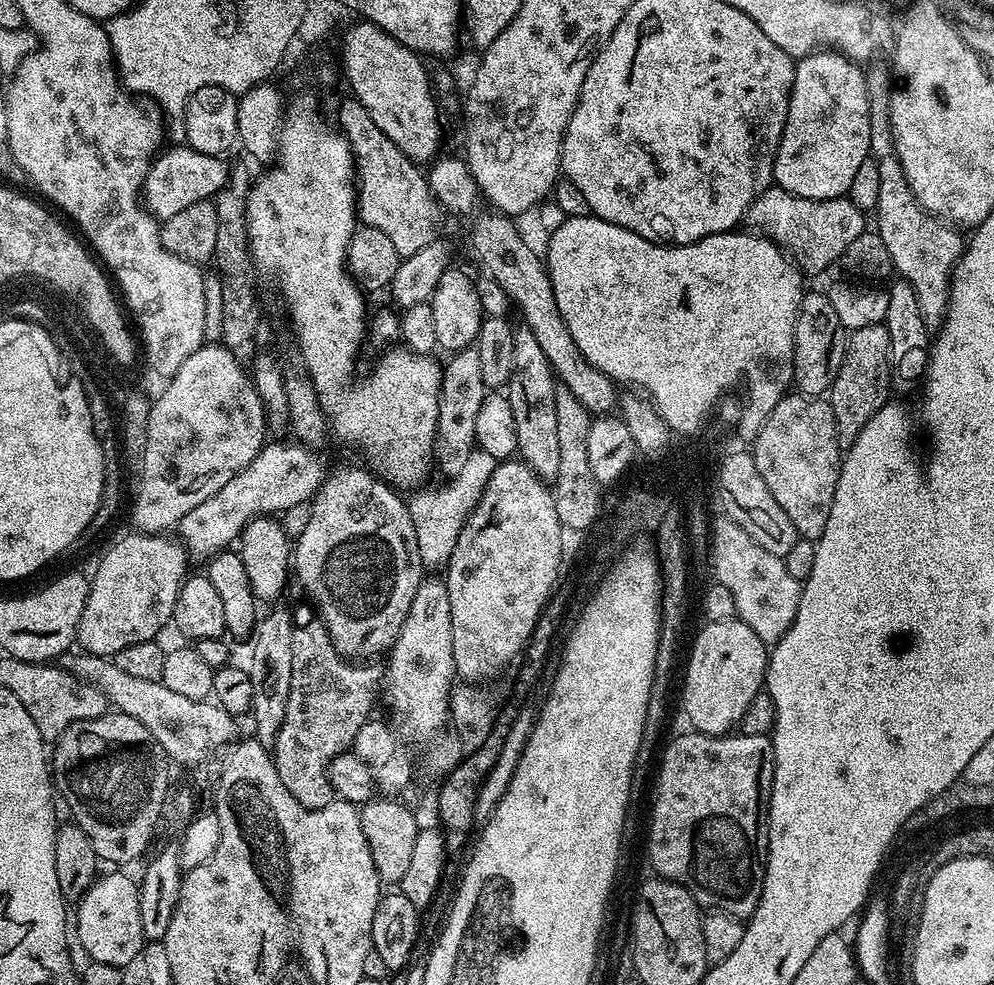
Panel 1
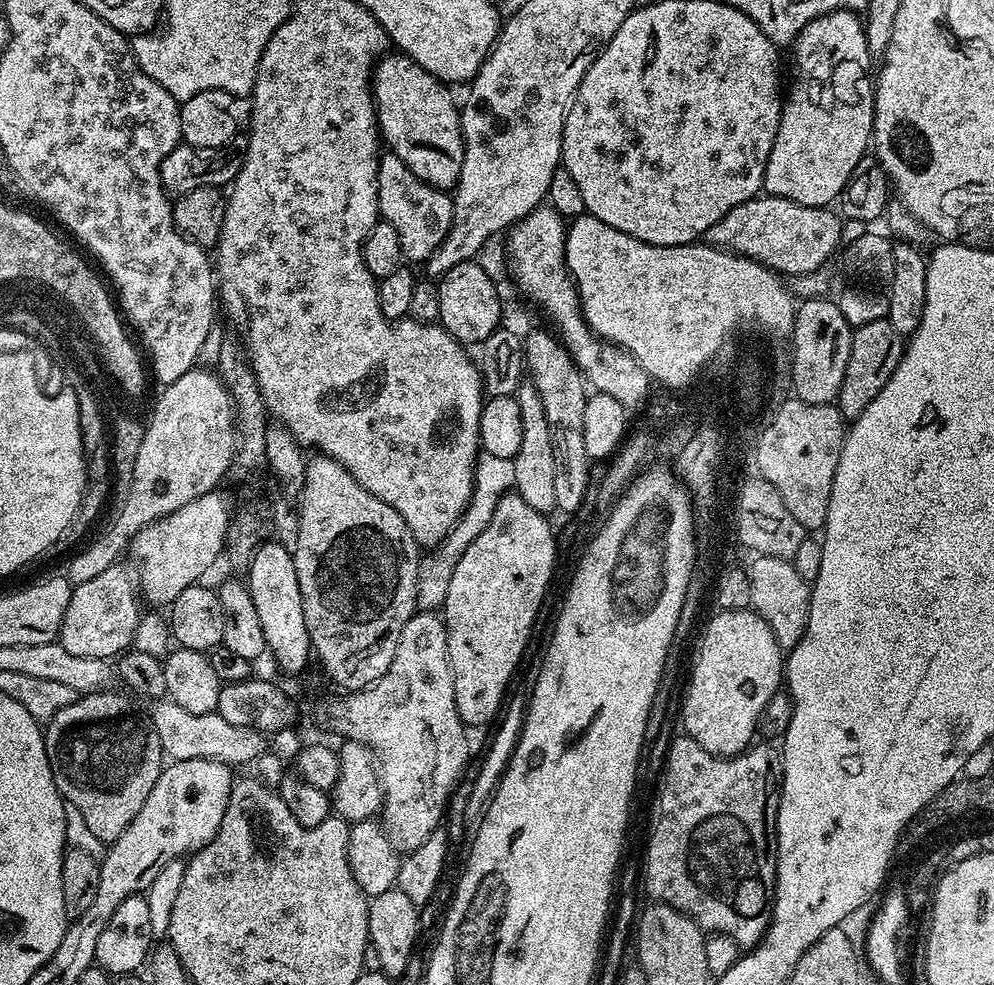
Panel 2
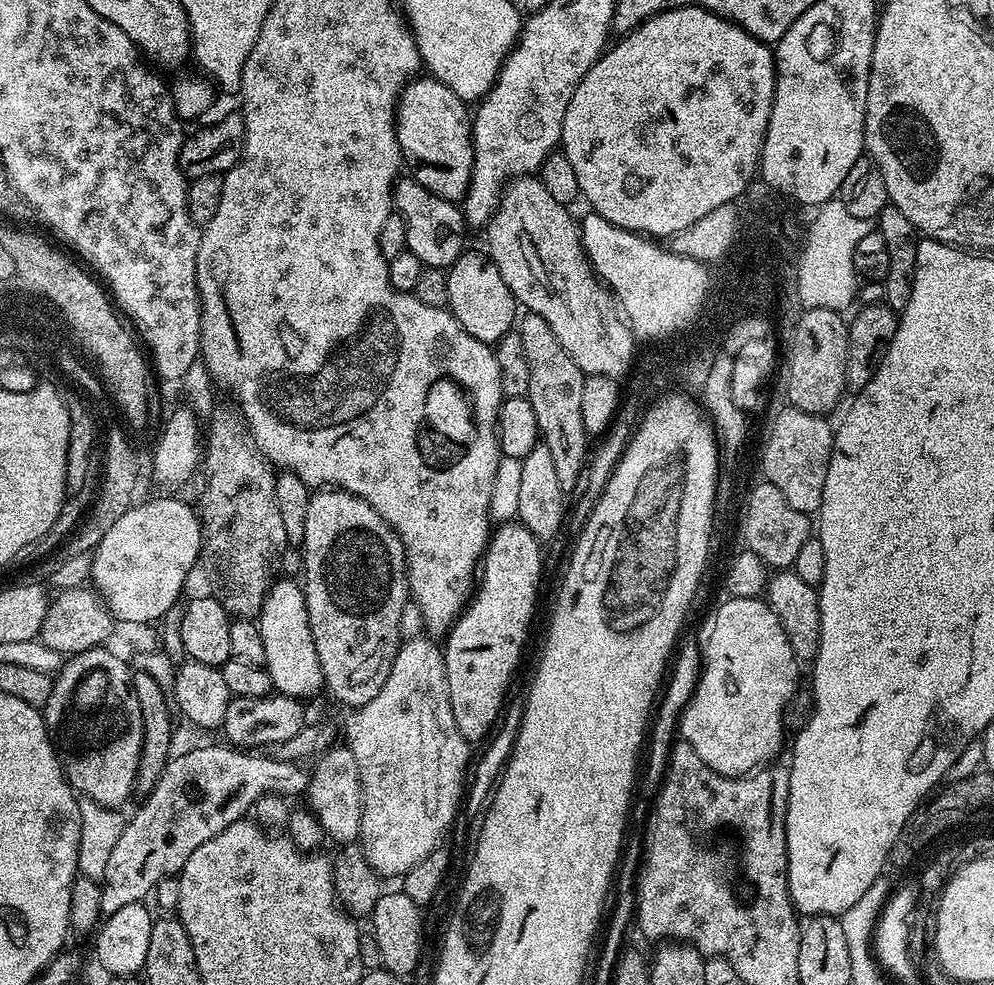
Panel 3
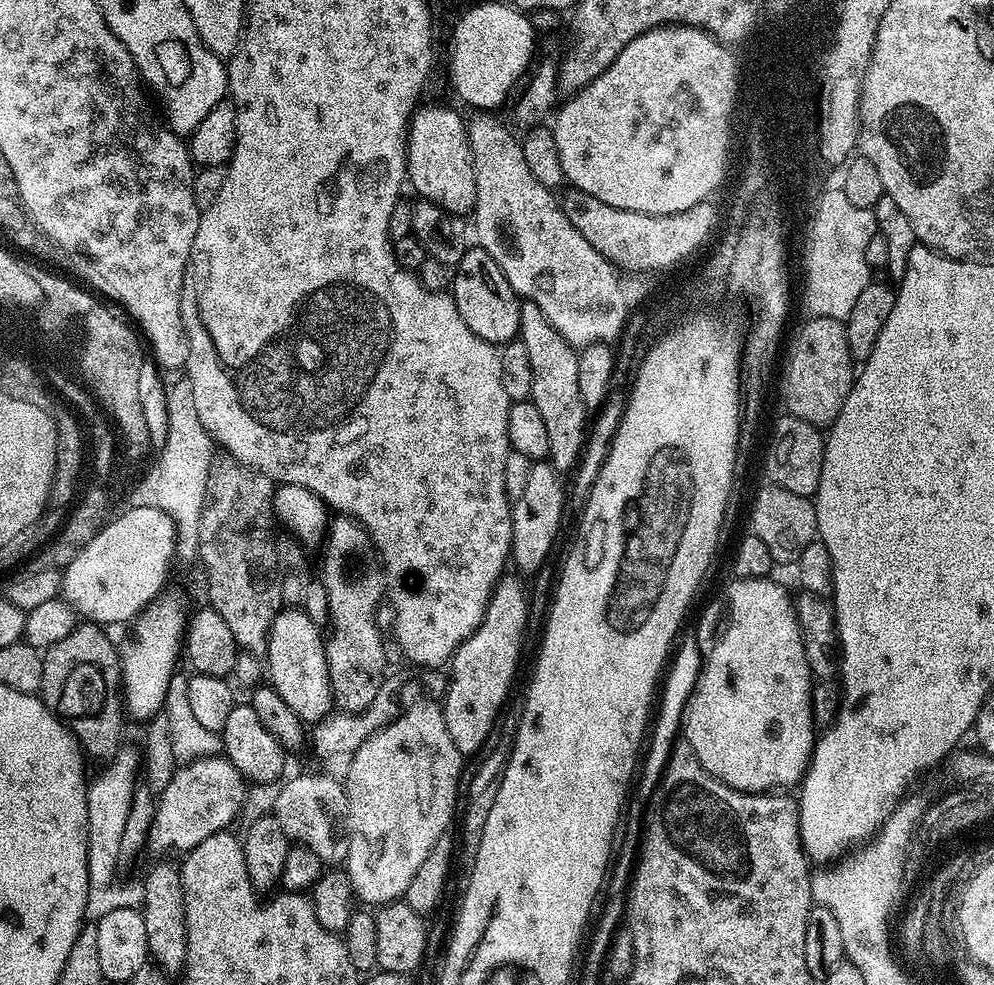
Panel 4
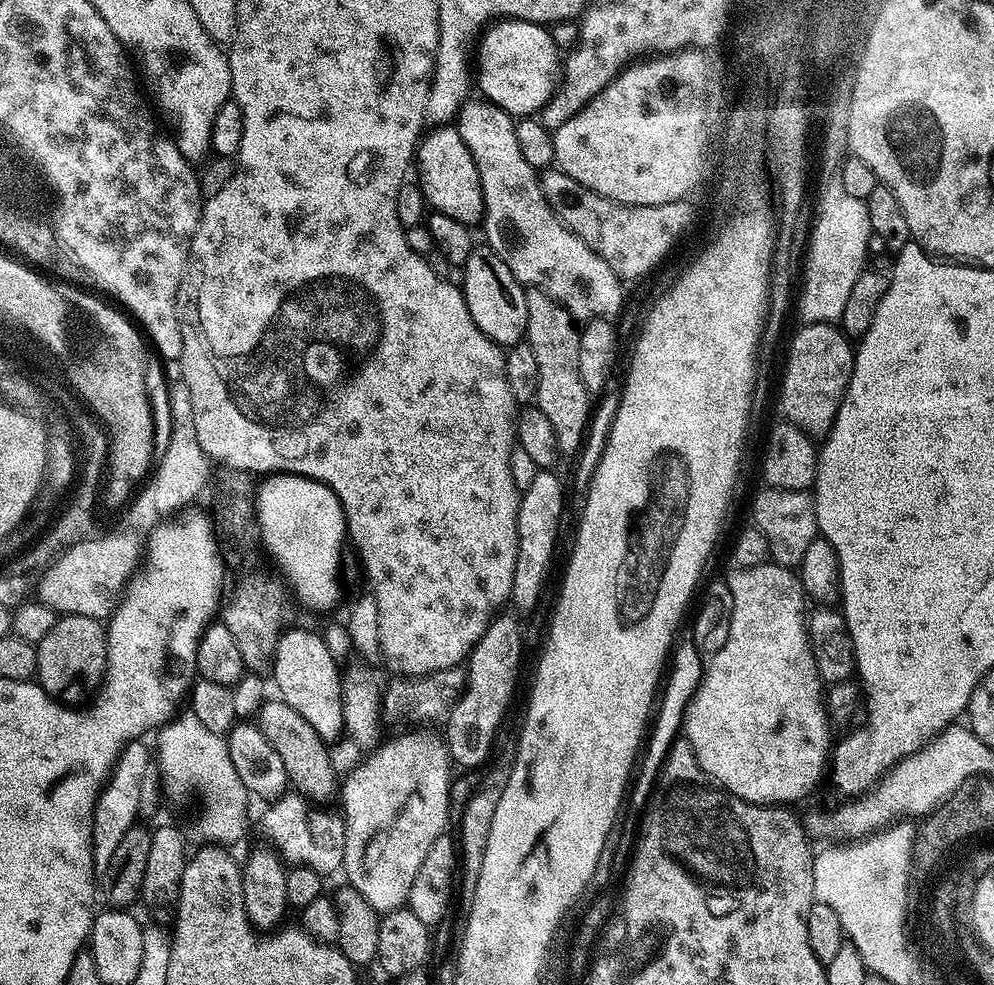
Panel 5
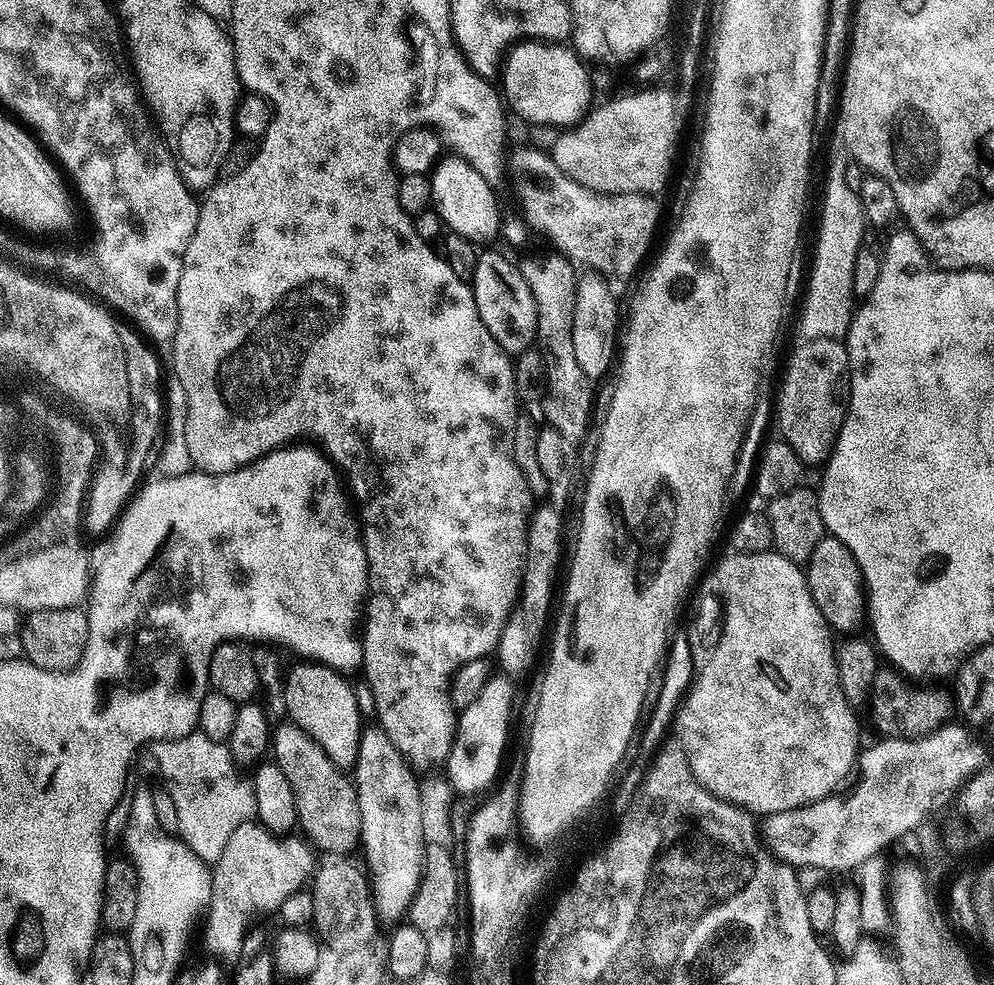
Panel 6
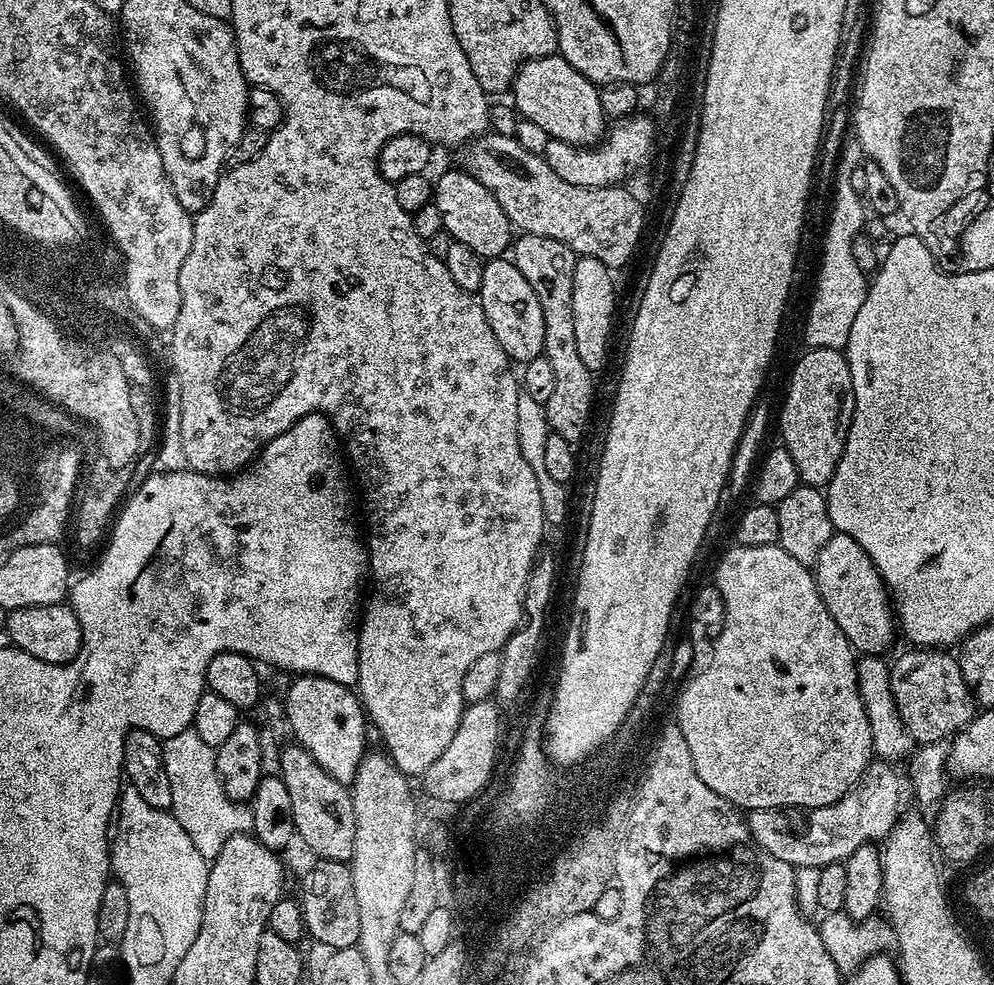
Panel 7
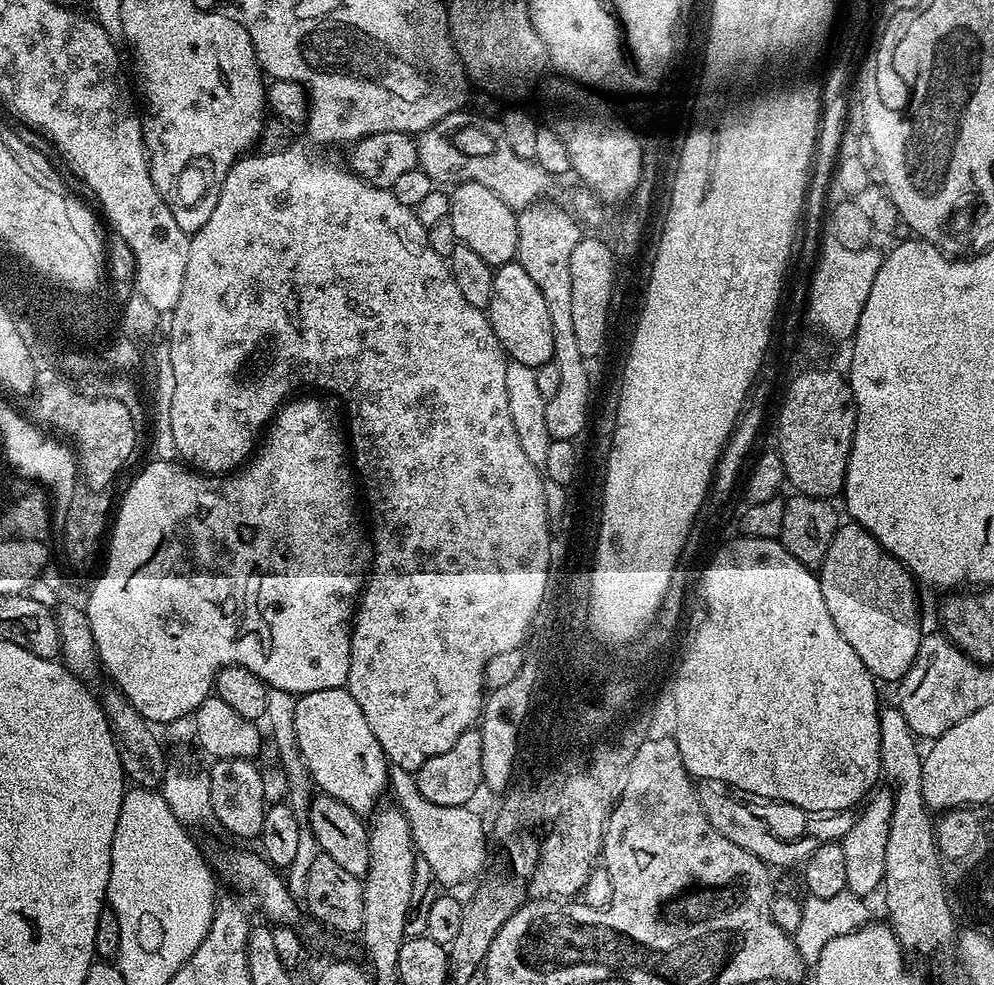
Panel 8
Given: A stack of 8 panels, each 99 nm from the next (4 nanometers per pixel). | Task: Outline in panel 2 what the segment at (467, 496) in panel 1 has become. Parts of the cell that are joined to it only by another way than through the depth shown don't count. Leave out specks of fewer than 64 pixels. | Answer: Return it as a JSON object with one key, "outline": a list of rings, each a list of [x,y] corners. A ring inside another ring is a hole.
{"outline":[[[481,451],[476,457],[476,473],[474,474],[474,486],[472,497],[466,506],[466,510],[458,518],[458,522],[448,532],[448,537],[440,541],[434,554],[428,554],[421,559],[418,566],[418,582],[416,583],[416,606],[419,611],[431,612],[439,609],[446,598],[446,590],[450,590],[450,578],[454,574],[454,566],[458,558],[486,530],[490,518],[494,518],[494,510],[498,502],[509,495],[514,488],[514,462],[506,458],[494,458],[494,454],[486,454]]]}

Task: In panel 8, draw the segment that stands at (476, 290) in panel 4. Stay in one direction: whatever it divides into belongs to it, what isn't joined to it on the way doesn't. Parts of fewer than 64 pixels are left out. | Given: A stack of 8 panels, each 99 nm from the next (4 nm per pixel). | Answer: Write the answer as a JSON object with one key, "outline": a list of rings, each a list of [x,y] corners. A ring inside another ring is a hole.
{"outline":[[[520,263],[502,264],[495,269],[494,294],[486,315],[509,361],[534,369],[553,363],[554,330],[550,326],[550,310],[546,310],[538,286],[534,286],[530,274],[522,270]]]}

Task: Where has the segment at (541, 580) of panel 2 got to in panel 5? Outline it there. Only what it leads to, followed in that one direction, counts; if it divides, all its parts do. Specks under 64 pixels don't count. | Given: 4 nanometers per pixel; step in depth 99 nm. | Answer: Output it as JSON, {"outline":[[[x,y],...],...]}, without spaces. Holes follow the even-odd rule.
{"outline":[[[497,615],[486,634],[482,634],[479,642],[472,647],[472,655],[466,661],[467,684],[464,693],[446,719],[448,755],[464,768],[476,768],[484,759],[489,759],[497,743],[496,731],[508,712],[508,703],[516,688],[516,675],[520,672],[522,628],[520,624],[516,625],[514,617],[504,615]]]}

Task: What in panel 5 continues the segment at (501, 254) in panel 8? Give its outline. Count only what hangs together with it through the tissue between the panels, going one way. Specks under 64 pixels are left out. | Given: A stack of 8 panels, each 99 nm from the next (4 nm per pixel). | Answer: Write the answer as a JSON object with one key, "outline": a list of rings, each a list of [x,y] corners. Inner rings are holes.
{"outline":[[[454,126],[435,128],[427,135],[419,141],[414,155],[415,163],[420,163],[418,183],[424,191],[427,207],[432,212],[446,214],[446,218],[458,218],[463,224],[479,225],[484,219],[482,182],[466,142],[462,142]]]}

